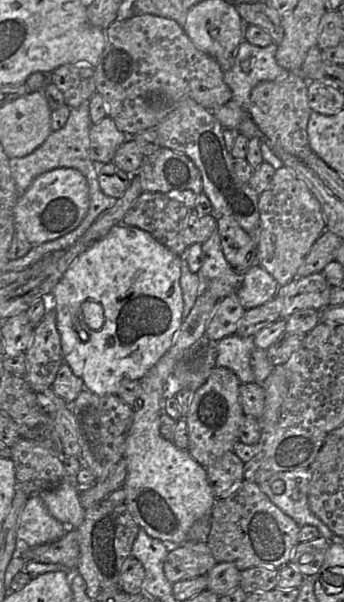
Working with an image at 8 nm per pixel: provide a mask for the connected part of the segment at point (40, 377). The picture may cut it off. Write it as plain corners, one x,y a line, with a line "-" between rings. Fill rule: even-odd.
54,310
46,311
41,322
34,328
32,341
25,355
25,380
29,387
34,392
51,388
64,363

